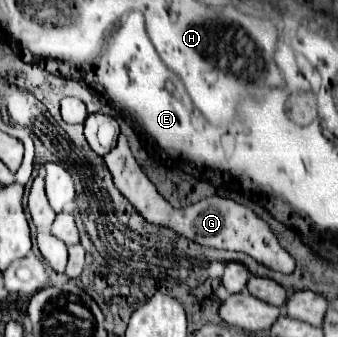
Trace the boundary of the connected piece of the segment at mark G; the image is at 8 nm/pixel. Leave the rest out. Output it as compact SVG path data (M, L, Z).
M124 134L118 136L118 144L104 156L104 160L106 160L108 170L114 176L116 188L136 206L136 210L140 210L140 214L148 222L172 228L174 232L178 232L178 234L182 234L182 236L186 236L192 242L198 242L202 246L212 246L212 248L224 248L224 250L236 250L236 252L250 254L260 264L264 264L272 270L278 270L282 274L292 274L294 272L296 260L280 244L280 240L272 232L270 224L264 222L248 206L238 204L230 198L208 196L208 198L202 198L196 204L190 204L190 206L184 206L184 208L174 208L164 196L160 196L156 186L142 172L140 164L134 160L134 156L130 152L130 146L128 146L128 140L126 140Z

